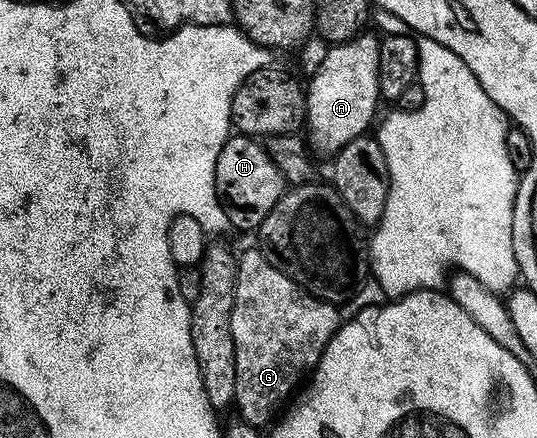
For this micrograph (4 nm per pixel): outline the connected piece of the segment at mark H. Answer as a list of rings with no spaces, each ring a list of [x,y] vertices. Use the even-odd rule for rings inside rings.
[[[235,133],[226,139],[226,142],[220,148],[220,156],[216,156],[216,192],[218,201],[222,203],[226,213],[226,222],[234,225],[238,230],[257,231],[258,226],[272,212],[272,208],[282,199],[288,183],[282,177],[280,168],[272,162],[272,156],[268,156],[265,145],[257,137],[247,136],[245,134]]]

